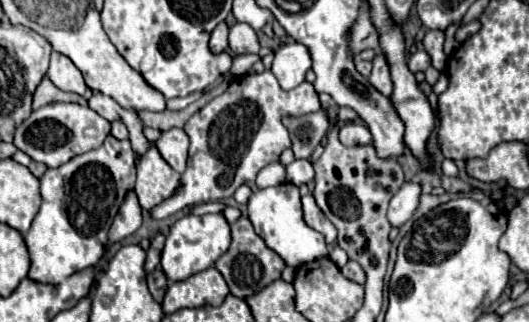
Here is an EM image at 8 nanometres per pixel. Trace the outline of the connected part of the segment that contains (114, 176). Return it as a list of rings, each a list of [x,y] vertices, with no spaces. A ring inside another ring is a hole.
[[[109,135],[101,147],[73,157],[59,169],[47,169],[39,181],[43,203],[25,235],[31,255],[29,279],[59,285],[73,273],[93,267],[105,257],[109,225],[125,193],[135,183],[135,153],[129,139],[117,141]]]

